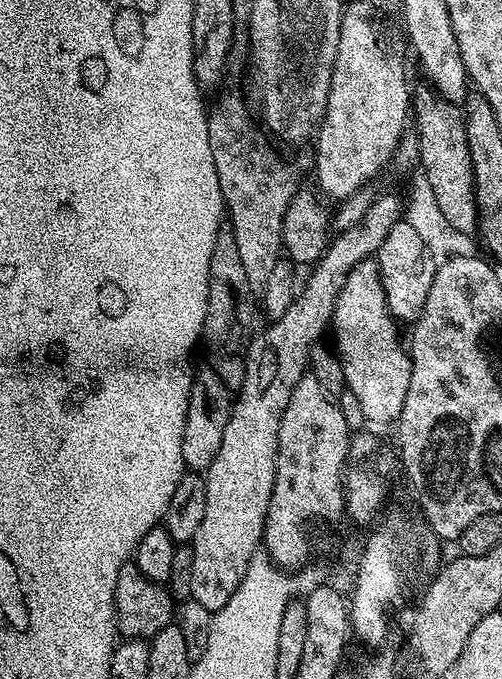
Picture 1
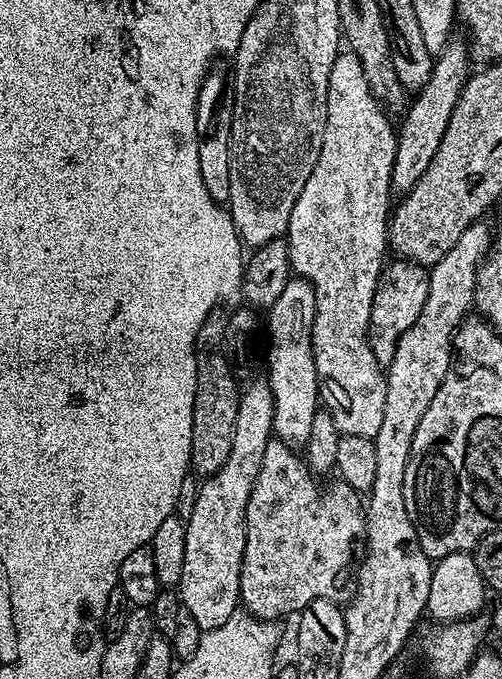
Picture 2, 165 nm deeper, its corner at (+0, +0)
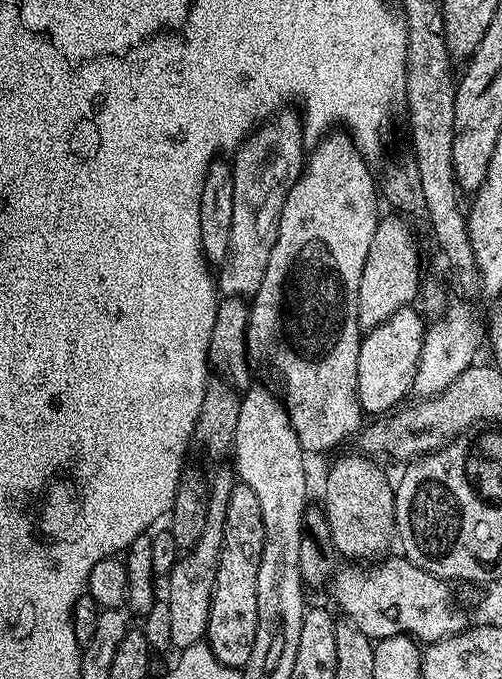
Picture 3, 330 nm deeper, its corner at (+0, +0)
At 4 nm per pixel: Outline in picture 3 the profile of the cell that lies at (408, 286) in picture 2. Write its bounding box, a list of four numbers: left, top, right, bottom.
[356,307,426,414]

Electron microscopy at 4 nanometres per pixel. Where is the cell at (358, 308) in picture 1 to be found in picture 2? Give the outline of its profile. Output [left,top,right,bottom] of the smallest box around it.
[286,50,397,438]

